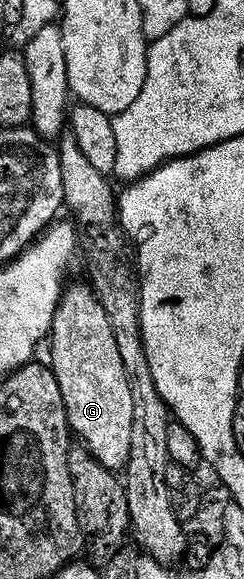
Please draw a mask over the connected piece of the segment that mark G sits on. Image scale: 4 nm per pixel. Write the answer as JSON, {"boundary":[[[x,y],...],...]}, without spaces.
{"boundary":[[[69,285],[60,298],[60,307],[54,316],[50,335],[52,359],[50,365],[54,376],[58,376],[58,388],[62,388],[64,411],[68,417],[68,428],[87,450],[95,456],[98,464],[108,470],[123,471],[130,460],[130,439],[134,428],[134,396],[130,396],[130,380],[126,380],[126,367],[118,352],[118,340],[114,340],[114,328],[110,328],[110,316],[102,308],[91,285]]]}

